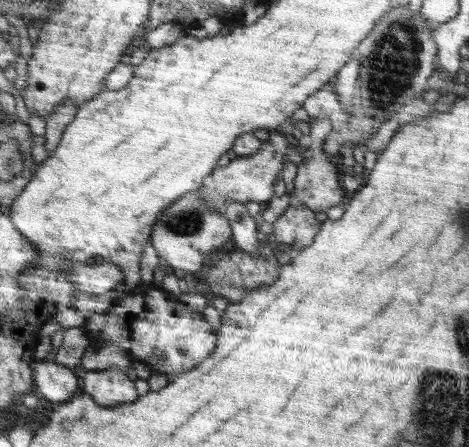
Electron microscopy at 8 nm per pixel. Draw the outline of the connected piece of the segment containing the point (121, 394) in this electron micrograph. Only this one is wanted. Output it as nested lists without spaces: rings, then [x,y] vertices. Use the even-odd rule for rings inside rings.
[[[118,368],[83,371],[83,392],[88,393],[99,405],[114,407],[138,399],[134,381]]]

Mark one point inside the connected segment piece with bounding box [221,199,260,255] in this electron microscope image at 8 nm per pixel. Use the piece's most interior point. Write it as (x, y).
(245, 227)

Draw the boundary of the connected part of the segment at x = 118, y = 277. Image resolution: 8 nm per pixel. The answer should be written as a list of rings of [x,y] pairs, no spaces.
[[[104,261],[103,264],[84,265],[76,264],[62,268],[62,275],[72,281],[72,285],[80,292],[99,295],[114,289],[118,282],[125,280],[120,265]]]

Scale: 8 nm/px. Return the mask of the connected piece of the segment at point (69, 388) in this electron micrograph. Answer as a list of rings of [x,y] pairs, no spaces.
[[[51,358],[44,362],[40,361],[34,368],[34,379],[38,385],[37,390],[52,402],[67,402],[78,390],[78,380],[74,372],[64,365],[57,364]]]

